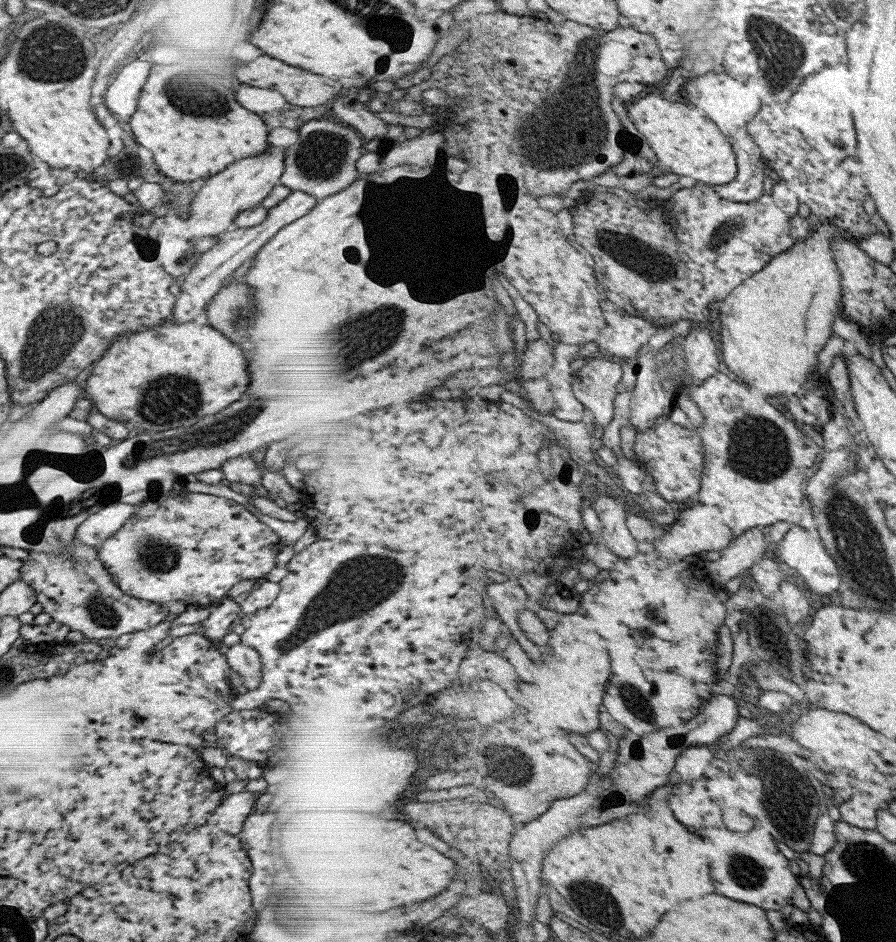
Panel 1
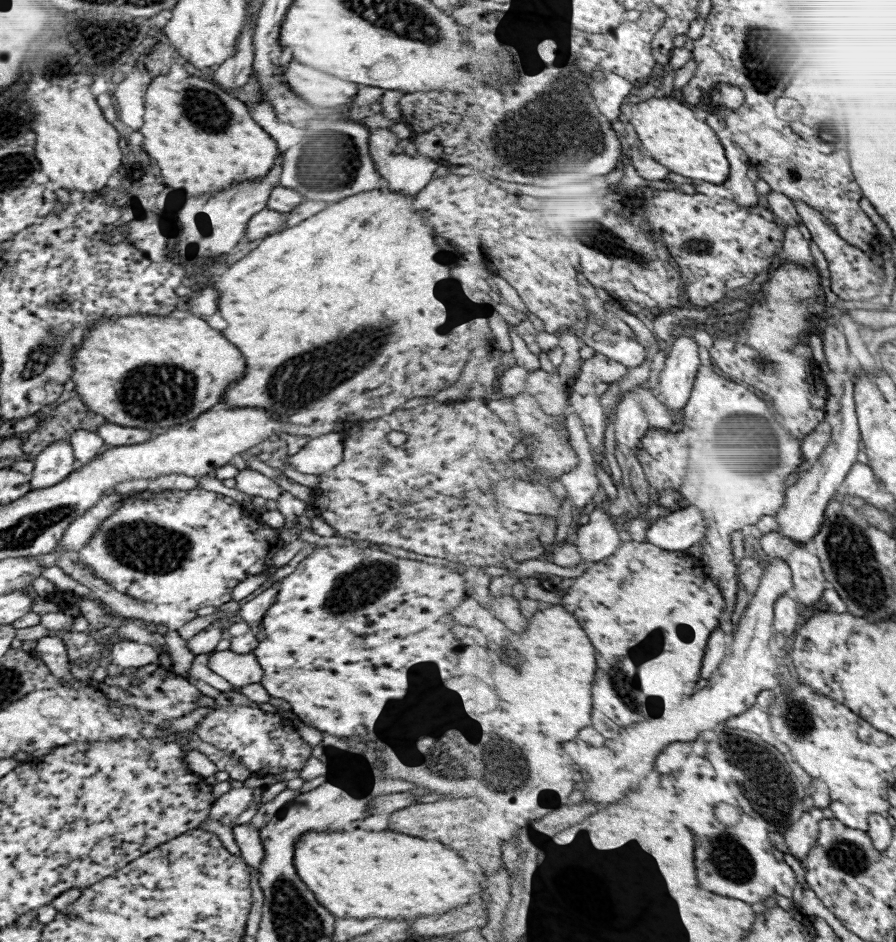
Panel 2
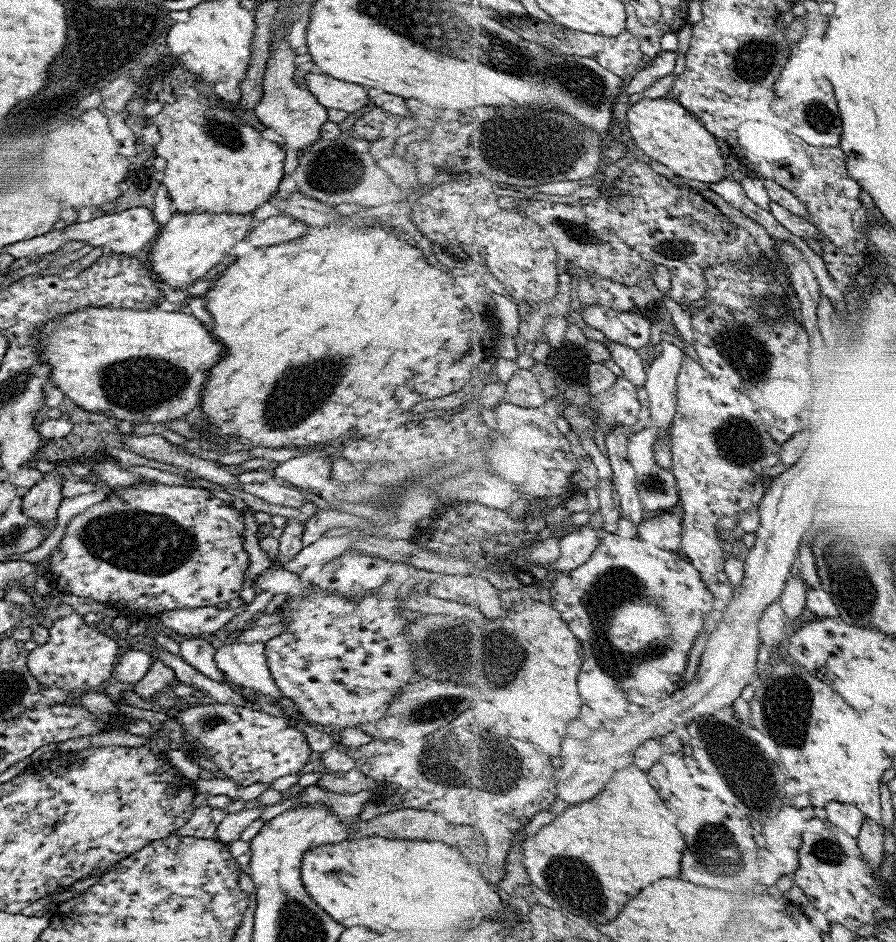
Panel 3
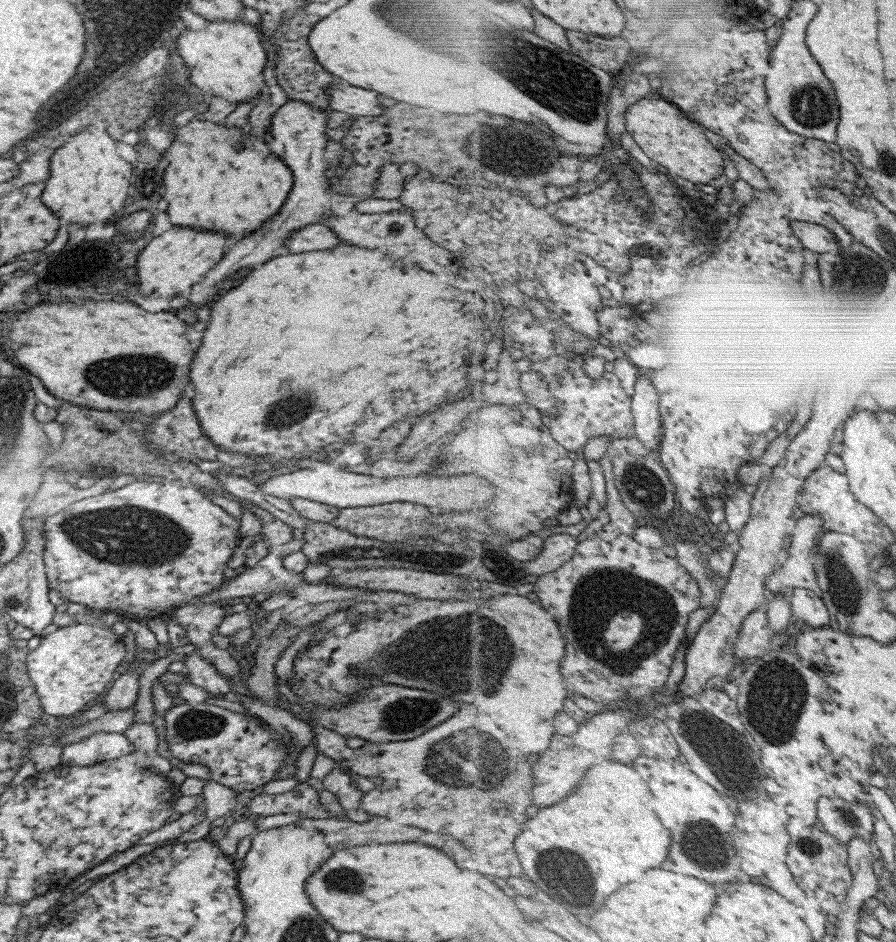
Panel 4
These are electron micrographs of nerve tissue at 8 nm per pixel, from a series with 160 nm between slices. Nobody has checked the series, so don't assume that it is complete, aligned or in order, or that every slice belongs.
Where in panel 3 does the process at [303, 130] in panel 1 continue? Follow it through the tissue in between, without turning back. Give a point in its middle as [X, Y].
[339, 171]

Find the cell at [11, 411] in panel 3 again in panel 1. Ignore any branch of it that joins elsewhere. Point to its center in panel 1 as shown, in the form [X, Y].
[50, 317]

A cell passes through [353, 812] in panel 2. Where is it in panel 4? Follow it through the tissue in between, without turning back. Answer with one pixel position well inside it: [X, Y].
[285, 940]

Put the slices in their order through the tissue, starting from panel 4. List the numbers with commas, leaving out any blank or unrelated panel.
4, 3, 2, 1

